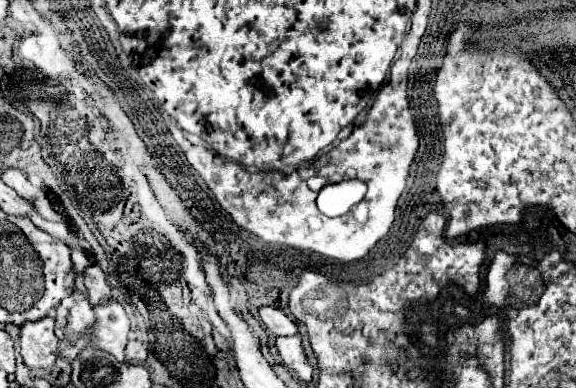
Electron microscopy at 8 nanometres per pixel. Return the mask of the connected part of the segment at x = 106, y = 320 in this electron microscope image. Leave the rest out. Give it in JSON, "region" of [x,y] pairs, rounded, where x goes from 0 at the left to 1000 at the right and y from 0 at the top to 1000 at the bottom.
{"region":[[[189,776],[182,786],[165,791],[168,838],[161,848],[165,889],[189,905],[210,936],[220,930],[217,894],[220,894],[220,858],[224,858],[224,817],[210,781]]]}

